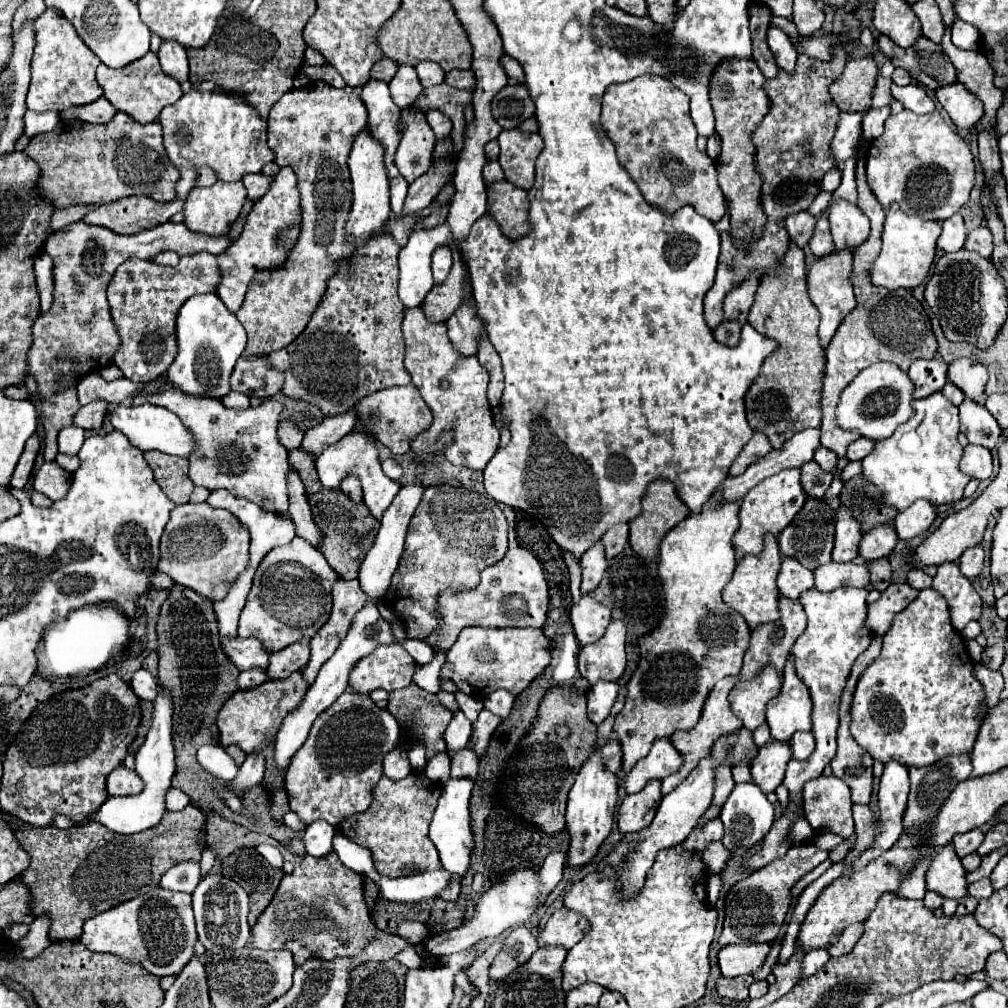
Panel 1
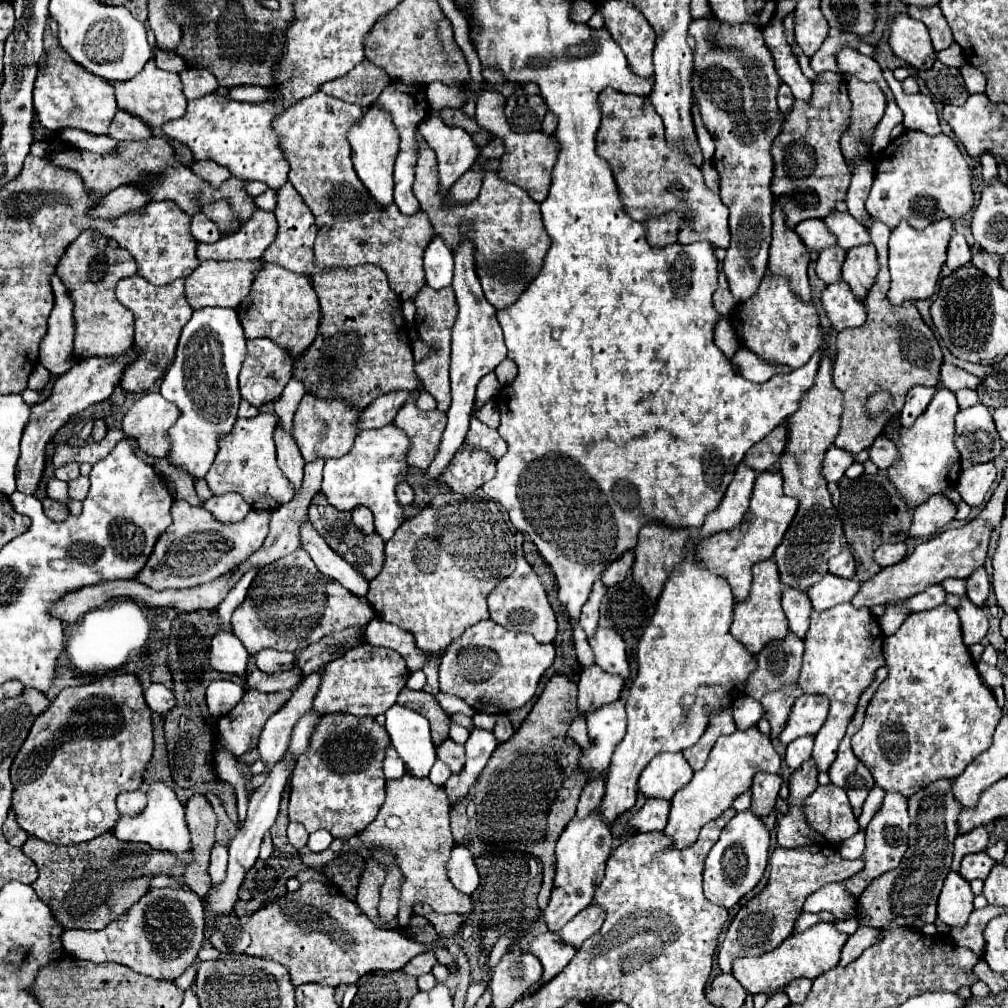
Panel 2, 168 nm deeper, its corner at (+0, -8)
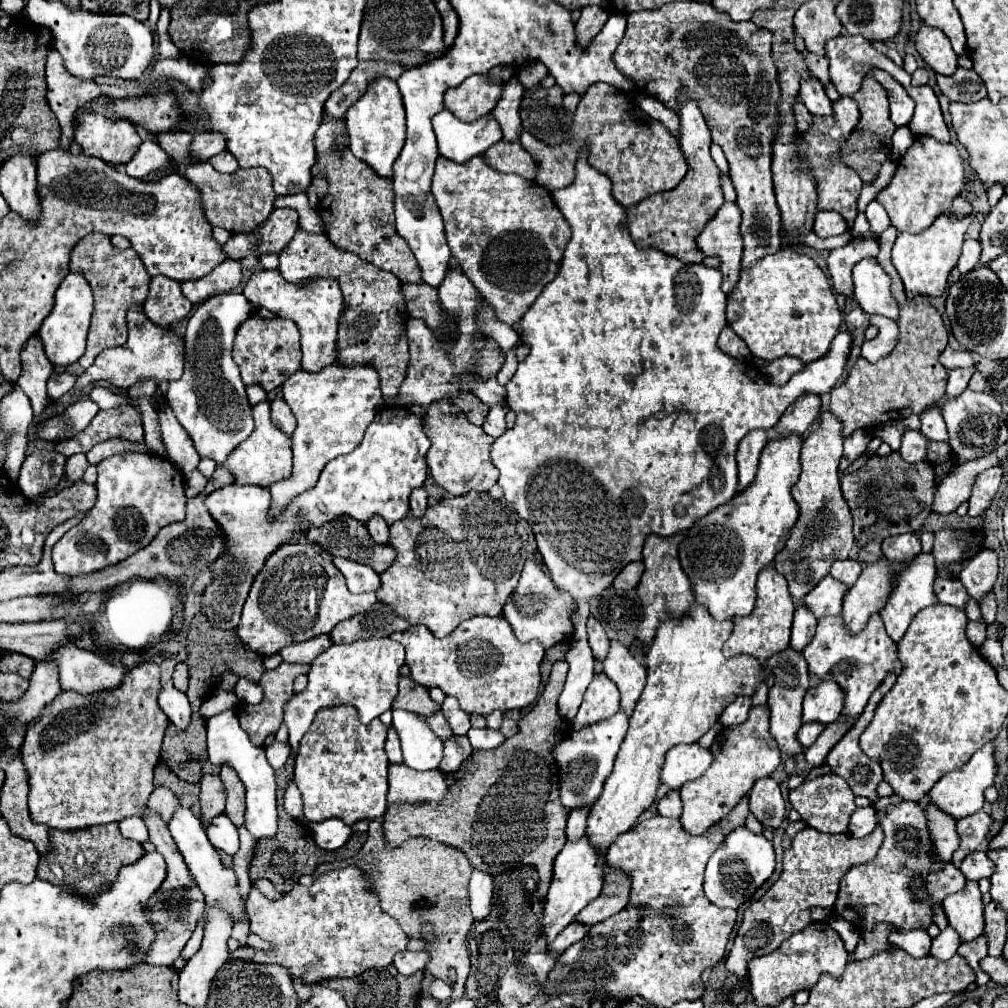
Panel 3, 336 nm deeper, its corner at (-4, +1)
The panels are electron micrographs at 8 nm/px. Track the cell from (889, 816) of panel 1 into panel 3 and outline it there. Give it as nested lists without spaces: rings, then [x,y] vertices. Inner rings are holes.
[[[901,802],[899,806],[889,806],[885,820],[879,822],[885,840],[879,854],[863,864],[851,866],[839,884],[839,894],[833,912],[843,920],[851,922],[859,932],[873,930],[875,924],[889,924],[897,932],[909,932],[913,928],[927,930],[933,920],[933,906],[941,904],[947,894],[955,894],[965,888],[965,876],[951,862],[945,866],[933,854],[933,842],[927,828],[927,816],[917,802]],[[917,878],[925,880],[927,898],[915,900],[911,886]]]

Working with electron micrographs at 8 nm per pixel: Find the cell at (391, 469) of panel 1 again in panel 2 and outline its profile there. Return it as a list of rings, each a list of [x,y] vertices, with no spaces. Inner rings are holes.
[[[403,481],[403,483],[399,483],[395,491],[397,491],[397,499],[399,499],[399,503],[401,503],[401,505],[413,503],[413,489],[409,487],[409,483],[405,483],[405,481]]]

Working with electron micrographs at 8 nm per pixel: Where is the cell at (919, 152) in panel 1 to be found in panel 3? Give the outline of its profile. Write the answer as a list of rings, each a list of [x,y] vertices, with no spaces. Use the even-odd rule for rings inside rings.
[[[917,136],[913,146],[901,158],[893,182],[877,196],[877,202],[887,210],[891,224],[899,232],[919,234],[933,224],[933,220],[951,206],[951,200],[961,194],[965,186],[963,158],[953,144],[937,144],[929,136]]]

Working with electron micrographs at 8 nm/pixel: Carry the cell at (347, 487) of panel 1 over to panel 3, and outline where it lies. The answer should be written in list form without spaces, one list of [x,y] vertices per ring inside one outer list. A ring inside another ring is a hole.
[[[373,516],[373,520],[369,520],[367,530],[371,534],[373,540],[377,540],[377,544],[389,544],[389,526],[385,524],[385,520],[381,520],[381,516]]]

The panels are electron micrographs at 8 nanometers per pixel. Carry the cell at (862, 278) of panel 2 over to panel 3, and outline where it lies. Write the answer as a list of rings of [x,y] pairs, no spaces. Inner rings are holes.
[[[861,260],[853,268],[855,302],[867,314],[881,314],[891,320],[899,318],[899,304],[891,294],[891,280],[877,260]]]

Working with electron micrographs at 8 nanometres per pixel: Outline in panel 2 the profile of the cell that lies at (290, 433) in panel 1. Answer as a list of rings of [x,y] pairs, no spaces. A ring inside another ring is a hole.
[[[291,379],[283,391],[283,395],[279,397],[279,401],[275,401],[275,415],[279,417],[281,421],[281,427],[285,429],[285,433],[293,433],[293,415],[299,407],[299,401],[301,397],[305,395],[305,389],[301,385],[301,381],[297,379]]]

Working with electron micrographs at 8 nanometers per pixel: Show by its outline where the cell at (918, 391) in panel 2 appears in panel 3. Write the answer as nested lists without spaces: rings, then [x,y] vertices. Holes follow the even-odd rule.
[[[927,408],[923,414],[921,414],[921,434],[931,440],[931,442],[949,442],[949,436],[947,436],[947,426],[943,422],[943,416],[939,412],[939,408]]]

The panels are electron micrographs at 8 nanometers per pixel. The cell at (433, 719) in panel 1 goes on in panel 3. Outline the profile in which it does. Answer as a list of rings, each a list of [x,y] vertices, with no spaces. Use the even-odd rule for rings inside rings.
[[[401,676],[399,692],[397,692],[397,698],[393,700],[393,708],[401,708],[401,710],[409,710],[409,712],[425,716],[425,714],[437,712],[439,704],[431,700],[427,688],[421,688],[409,676]]]

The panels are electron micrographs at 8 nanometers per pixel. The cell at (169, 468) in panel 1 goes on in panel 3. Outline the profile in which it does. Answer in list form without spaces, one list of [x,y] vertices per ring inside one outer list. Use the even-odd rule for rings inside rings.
[[[219,466],[219,468],[213,472],[213,476],[211,476],[211,480],[207,482],[207,486],[205,486],[205,490],[203,490],[201,496],[209,496],[213,490],[223,488],[225,484],[233,484],[233,474],[231,474],[229,470],[225,470],[225,468]]]

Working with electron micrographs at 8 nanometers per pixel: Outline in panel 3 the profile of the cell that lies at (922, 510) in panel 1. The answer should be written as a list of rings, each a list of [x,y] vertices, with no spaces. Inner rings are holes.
[[[987,454],[987,456],[959,464],[939,484],[939,488],[935,492],[935,500],[933,500],[933,510],[939,514],[955,512],[961,502],[969,500],[975,478],[993,466],[1003,466],[1003,458],[999,458],[995,454]]]

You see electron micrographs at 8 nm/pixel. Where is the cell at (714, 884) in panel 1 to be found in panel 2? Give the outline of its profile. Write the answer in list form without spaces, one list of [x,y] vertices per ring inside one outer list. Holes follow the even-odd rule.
[[[751,809],[739,811],[721,831],[719,841],[713,845],[713,849],[707,855],[705,871],[703,871],[703,891],[705,897],[721,907],[733,907],[747,891],[751,891],[759,879],[763,877],[763,871],[767,867],[767,855],[769,855],[769,829],[761,817],[757,817]]]

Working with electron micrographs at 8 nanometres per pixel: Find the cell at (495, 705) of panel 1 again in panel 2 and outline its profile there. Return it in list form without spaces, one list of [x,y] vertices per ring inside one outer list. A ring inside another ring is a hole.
[[[497,715],[497,723],[495,723],[493,733],[499,743],[505,743],[513,735],[513,727],[511,727],[511,721],[507,715]]]

